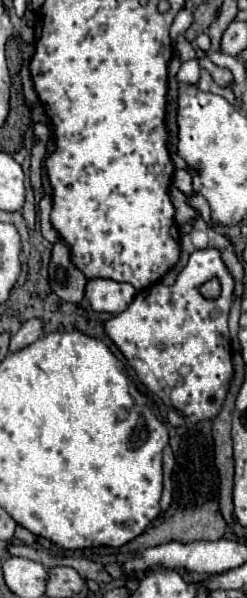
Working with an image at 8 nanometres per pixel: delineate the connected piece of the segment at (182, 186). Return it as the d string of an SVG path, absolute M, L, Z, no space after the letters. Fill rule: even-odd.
M180 169L180 171L174 171L174 177L172 177L172 183L182 191L182 193L186 193L186 195L190 195L190 193L194 193L194 189L192 189L192 177L188 175L188 171L186 169Z

